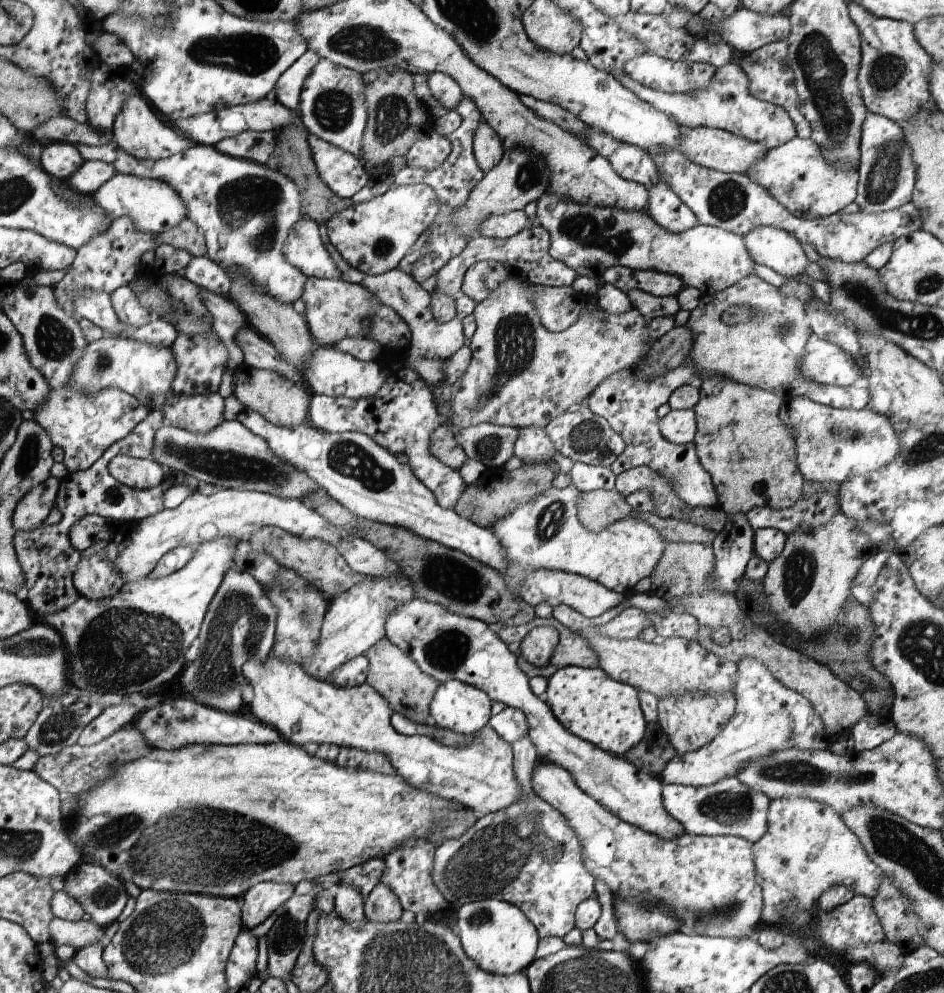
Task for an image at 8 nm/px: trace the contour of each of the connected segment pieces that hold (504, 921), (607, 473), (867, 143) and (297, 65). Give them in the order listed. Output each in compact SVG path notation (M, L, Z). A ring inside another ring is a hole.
M488 897L456 908L456 926L461 944L482 970L495 975L513 975L524 972L536 961L540 935L537 927L517 906Z
M573 463L570 469L573 485L582 493L586 491L612 491L618 488L619 477L609 467Z
M868 111L862 126L859 181L855 198L856 204L861 208L860 211L881 213L910 203L915 185L916 169L911 146L905 141L901 124Z
M307 50L288 70L282 73L276 88L272 90L278 102L291 109L299 110L301 90L306 77L320 59L314 51Z

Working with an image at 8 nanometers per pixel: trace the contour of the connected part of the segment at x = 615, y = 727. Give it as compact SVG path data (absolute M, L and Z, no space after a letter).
M570 665L557 670L548 679L545 701L560 724L574 736L619 756L645 738L648 722L637 687L611 677L601 666L590 668Z

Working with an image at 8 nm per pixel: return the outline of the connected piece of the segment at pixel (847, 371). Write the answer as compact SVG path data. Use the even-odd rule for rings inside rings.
M812 332L798 363L798 370L808 382L849 387L856 380L868 378L866 357L856 361L848 351Z

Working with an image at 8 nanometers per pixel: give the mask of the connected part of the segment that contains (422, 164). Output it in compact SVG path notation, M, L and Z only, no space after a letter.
M427 135L405 154L407 166L432 171L442 166L452 152L450 139L445 135Z

